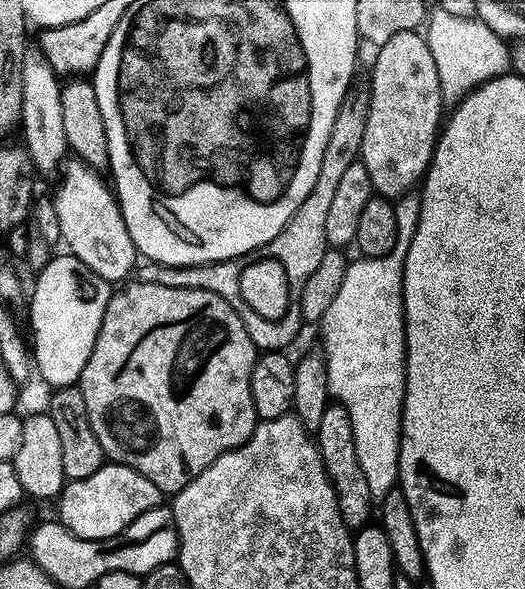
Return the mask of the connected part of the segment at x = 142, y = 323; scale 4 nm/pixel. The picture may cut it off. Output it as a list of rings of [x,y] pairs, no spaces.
[[[139,280],[129,281],[120,289],[117,289],[108,301],[100,331],[90,352],[90,360],[86,360],[86,368],[82,368],[78,385],[83,398],[86,399],[86,416],[90,416],[90,428],[94,428],[94,436],[98,436],[98,444],[102,444],[102,452],[109,463],[129,466],[134,472],[146,476],[146,480],[150,480],[150,484],[154,484],[154,488],[158,488],[161,495],[175,496],[179,490],[186,488],[186,484],[206,472],[206,468],[210,468],[210,464],[214,464],[218,456],[250,440],[258,421],[254,396],[250,396],[250,376],[254,372],[258,351],[250,340],[250,332],[246,332],[246,324],[242,324],[238,312],[234,312],[234,308],[230,308],[230,304],[226,304],[226,300],[222,300],[222,296],[214,292],[198,288],[166,288],[166,284],[146,284]]]

